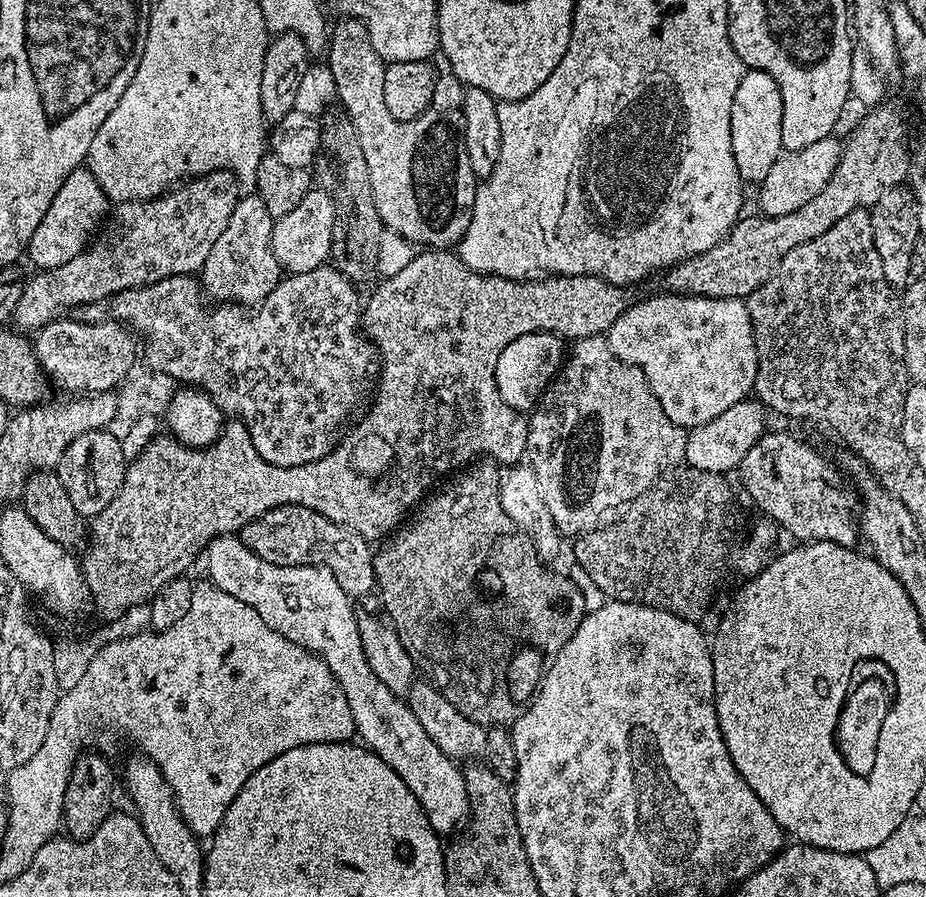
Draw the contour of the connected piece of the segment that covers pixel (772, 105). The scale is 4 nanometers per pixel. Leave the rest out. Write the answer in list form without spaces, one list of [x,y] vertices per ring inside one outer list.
[[[739,92],[731,107],[731,149],[735,166],[743,183],[763,183],[771,166],[782,154],[781,146],[782,98],[777,92]]]

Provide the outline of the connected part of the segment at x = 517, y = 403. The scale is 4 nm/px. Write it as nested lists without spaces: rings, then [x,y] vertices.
[[[531,332],[514,339],[502,350],[495,367],[495,382],[502,400],[521,412],[533,409],[560,371],[565,356],[565,341],[554,332]]]

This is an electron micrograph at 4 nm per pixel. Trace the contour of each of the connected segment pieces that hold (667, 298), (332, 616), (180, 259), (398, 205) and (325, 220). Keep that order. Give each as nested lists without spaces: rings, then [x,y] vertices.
[[[661,293],[629,305],[606,337],[615,356],[644,372],[666,416],[691,430],[753,393],[757,352],[751,318],[743,299]]]
[[[239,535],[217,536],[208,543],[206,557],[208,556],[208,576],[213,585],[221,588],[226,594],[238,598],[238,602],[246,602],[278,634],[285,636],[290,642],[302,646],[307,652],[321,657],[334,678],[342,686],[346,694],[346,702],[350,706],[350,714],[354,718],[355,735],[367,747],[372,749],[374,755],[382,758],[402,782],[414,794],[418,806],[424,812],[428,825],[437,830],[443,828],[467,829],[468,821],[472,815],[470,798],[466,794],[466,782],[461,765],[455,759],[448,757],[438,748],[437,743],[423,730],[411,710],[407,699],[401,698],[391,692],[390,688],[378,678],[370,668],[364,649],[361,635],[361,621],[356,621],[356,608],[353,597],[348,596],[346,590],[338,584],[335,574],[322,566],[274,566],[274,562],[266,562],[254,554]]]
[[[217,168],[204,176],[185,179],[179,186],[152,200],[117,203],[111,209],[102,231],[84,251],[65,265],[37,271],[37,276],[29,284],[23,285],[14,315],[14,323],[17,324],[15,327],[20,330],[39,330],[45,328],[51,320],[61,319],[67,313],[64,312],[67,308],[75,310],[95,300],[108,300],[122,290],[141,288],[171,276],[199,273],[214,247],[214,242],[218,242],[218,234],[226,230],[226,222],[230,222],[230,214],[234,214],[234,206],[240,201],[241,195],[240,183],[237,182],[235,174],[224,168]]]
[[[344,18],[339,21],[341,24],[336,29],[331,29],[330,43],[326,48],[326,63],[328,69],[334,74],[334,86],[339,103],[344,103],[343,111],[352,119],[354,126],[358,130],[358,142],[362,142],[362,154],[366,154],[366,166],[370,166],[370,190],[374,190],[374,198],[378,206],[378,214],[382,218],[385,229],[390,232],[402,234],[413,246],[427,246],[432,250],[448,250],[453,246],[459,245],[460,239],[466,234],[470,226],[470,218],[474,210],[474,198],[478,187],[478,177],[470,166],[470,157],[466,150],[466,134],[464,133],[464,119],[460,112],[433,112],[431,110],[424,112],[416,120],[399,120],[386,110],[384,101],[384,70],[386,67],[385,60],[374,50],[370,42],[370,30],[367,24],[362,20]]]
[[[310,189],[298,208],[273,221],[271,246],[275,260],[283,271],[291,275],[306,273],[307,270],[325,265],[331,257],[337,228],[336,204],[323,189]]]

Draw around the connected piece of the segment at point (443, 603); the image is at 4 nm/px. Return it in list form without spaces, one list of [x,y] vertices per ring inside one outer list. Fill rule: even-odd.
[[[480,458],[475,462],[469,463],[459,474],[451,477],[452,484],[448,484],[441,490],[437,496],[429,495],[427,499],[419,505],[418,511],[383,545],[384,549],[377,551],[373,558],[373,568],[376,571],[376,585],[378,593],[384,599],[384,608],[388,611],[388,616],[393,620],[391,623],[398,631],[400,640],[404,644],[405,650],[415,658],[429,672],[431,683],[440,689],[440,692],[452,704],[456,705],[458,711],[466,718],[472,719],[474,722],[483,726],[512,726],[524,712],[528,711],[529,706],[514,706],[518,702],[522,702],[526,698],[536,696],[538,689],[535,686],[520,686],[520,682],[504,686],[504,656],[510,656],[510,626],[518,624],[518,606],[526,606],[528,610],[534,610],[534,600],[538,600],[538,610],[548,608],[546,604],[564,604],[568,610],[568,616],[572,622],[579,622],[585,618],[584,603],[582,602],[582,590],[578,590],[578,586],[574,586],[571,575],[564,574],[559,576],[556,572],[547,572],[544,569],[545,561],[540,558],[539,554],[533,548],[528,536],[521,532],[520,528],[510,520],[509,515],[502,510],[502,499],[500,493],[500,484],[502,481],[502,468],[497,461],[491,458]]]

